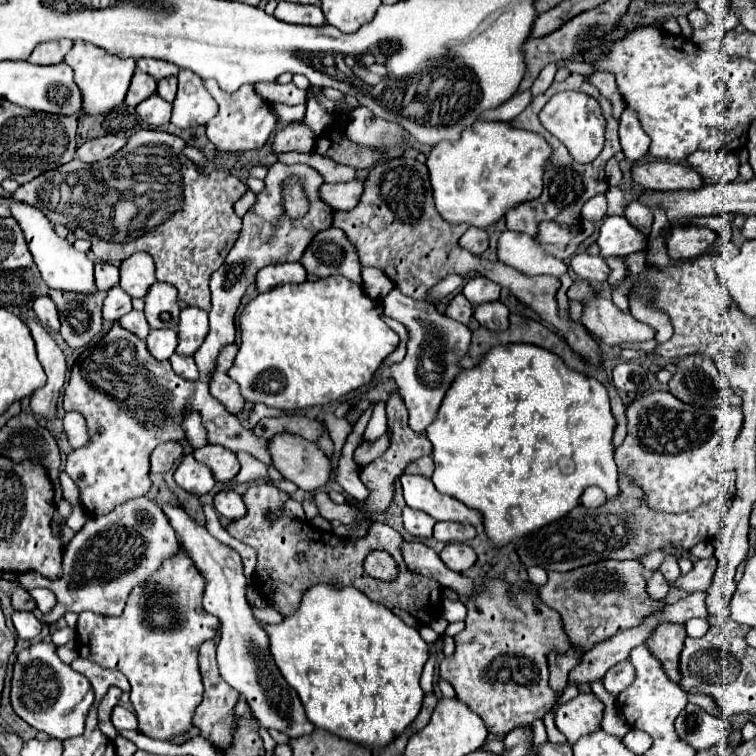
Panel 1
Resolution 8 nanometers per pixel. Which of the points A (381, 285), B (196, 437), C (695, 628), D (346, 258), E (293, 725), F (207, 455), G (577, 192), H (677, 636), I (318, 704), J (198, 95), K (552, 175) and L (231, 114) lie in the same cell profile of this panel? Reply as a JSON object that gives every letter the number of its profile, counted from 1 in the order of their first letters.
{"A":1,"B":2,"C":3,"D":4,"E":5,"F":6,"G":7,"H":8,"I":9,"J":10,"K":7,"L":11}

